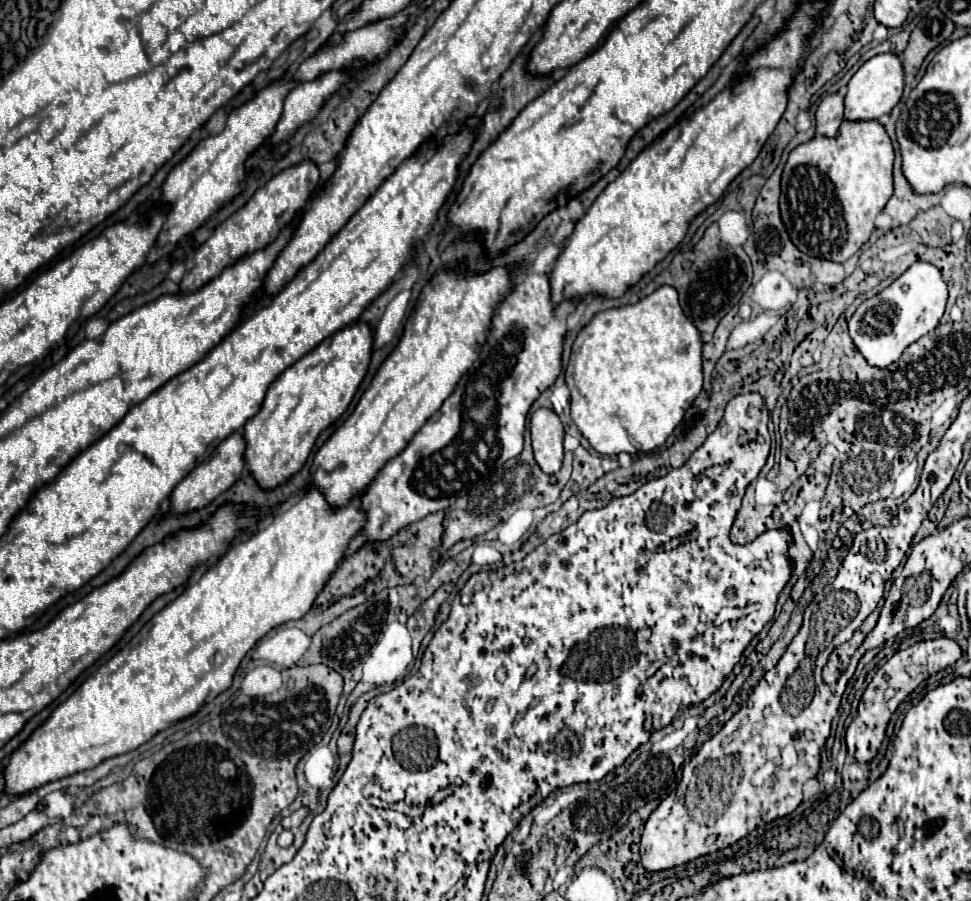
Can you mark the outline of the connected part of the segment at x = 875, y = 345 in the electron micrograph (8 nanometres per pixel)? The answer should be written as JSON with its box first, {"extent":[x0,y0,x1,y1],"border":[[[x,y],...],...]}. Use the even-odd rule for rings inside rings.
{"extent":[849,261,947,367],"border":[[[915,261],[903,275],[875,297],[863,301],[849,319],[849,337],[869,365],[889,367],[919,337],[931,333],[943,317],[947,283],[941,271],[925,261]]]}

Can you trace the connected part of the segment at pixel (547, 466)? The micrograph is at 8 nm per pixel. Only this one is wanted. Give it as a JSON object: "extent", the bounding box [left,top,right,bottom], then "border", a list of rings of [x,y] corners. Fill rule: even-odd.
{"extent":[531,409,563,473],"border":[[[537,409],[531,417],[535,461],[545,473],[557,473],[563,461],[563,423],[551,409]]]}

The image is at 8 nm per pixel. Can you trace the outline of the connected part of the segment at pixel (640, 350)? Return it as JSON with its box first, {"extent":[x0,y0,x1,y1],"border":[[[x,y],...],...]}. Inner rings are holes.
{"extent":[565,285,703,457],"border":[[[669,285],[659,287],[635,305],[613,307],[597,313],[577,335],[565,369],[565,383],[571,391],[573,423],[601,455],[611,457],[621,451],[635,455],[639,451],[653,451],[661,447],[701,391],[701,347],[703,343],[697,327],[683,315],[677,291]]]}

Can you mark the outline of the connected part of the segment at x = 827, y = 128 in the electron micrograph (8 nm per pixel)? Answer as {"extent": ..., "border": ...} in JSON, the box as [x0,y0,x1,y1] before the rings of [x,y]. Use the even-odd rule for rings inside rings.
{"extent":[815,93,843,137],"border":[[[839,93],[827,95],[815,111],[815,131],[817,135],[835,137],[839,131],[839,125],[843,123],[843,97]]]}

